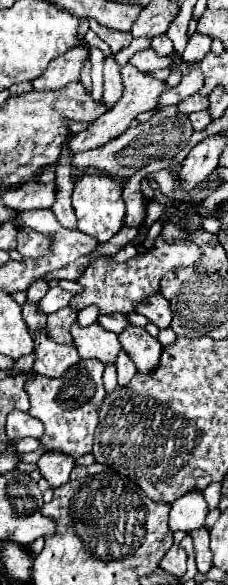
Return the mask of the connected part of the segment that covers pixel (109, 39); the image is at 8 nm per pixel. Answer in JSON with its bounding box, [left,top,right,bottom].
[88,19,132,53]

